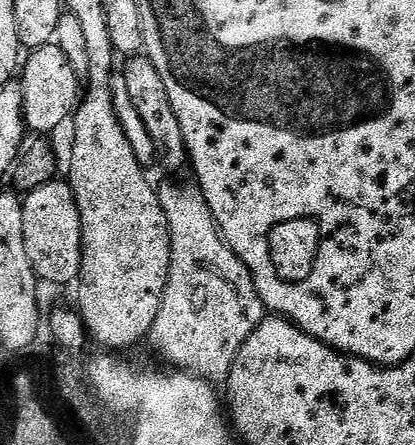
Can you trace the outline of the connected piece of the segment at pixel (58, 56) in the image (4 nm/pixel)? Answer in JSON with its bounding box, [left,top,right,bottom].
[20,43,80,135]

